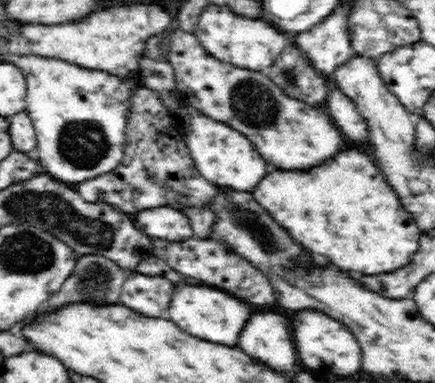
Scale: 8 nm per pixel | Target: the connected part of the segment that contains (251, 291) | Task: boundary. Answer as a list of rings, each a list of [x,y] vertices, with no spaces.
[[[152,236],[150,240],[154,246],[154,254],[158,258],[162,258],[164,262],[168,262],[172,268],[180,270],[184,276],[190,276],[190,278],[202,280],[206,284],[218,286],[222,290],[228,290],[230,294],[244,298],[246,302],[252,302],[252,304],[268,306],[268,304],[274,304],[280,300],[280,296],[274,292],[266,274],[252,262],[248,262],[242,254],[238,254],[236,248],[226,240],[188,238],[184,242],[168,242],[168,240],[156,238],[156,236]]]

